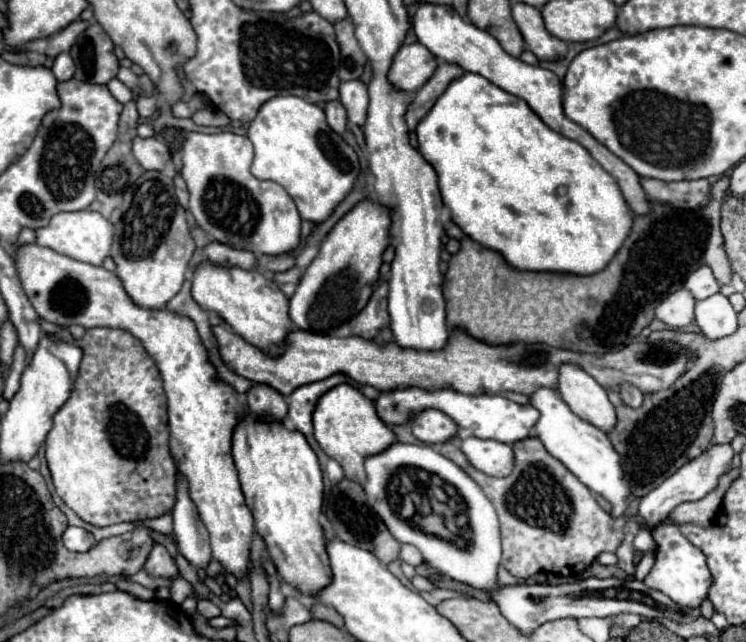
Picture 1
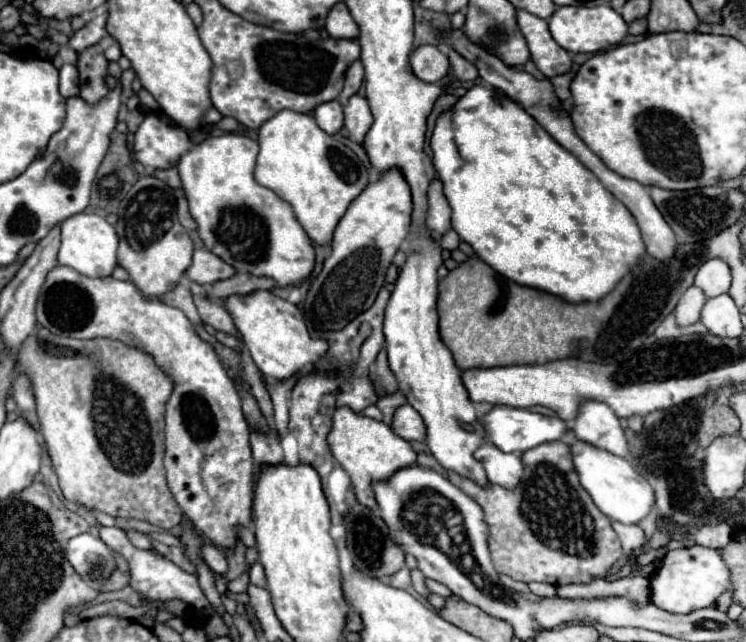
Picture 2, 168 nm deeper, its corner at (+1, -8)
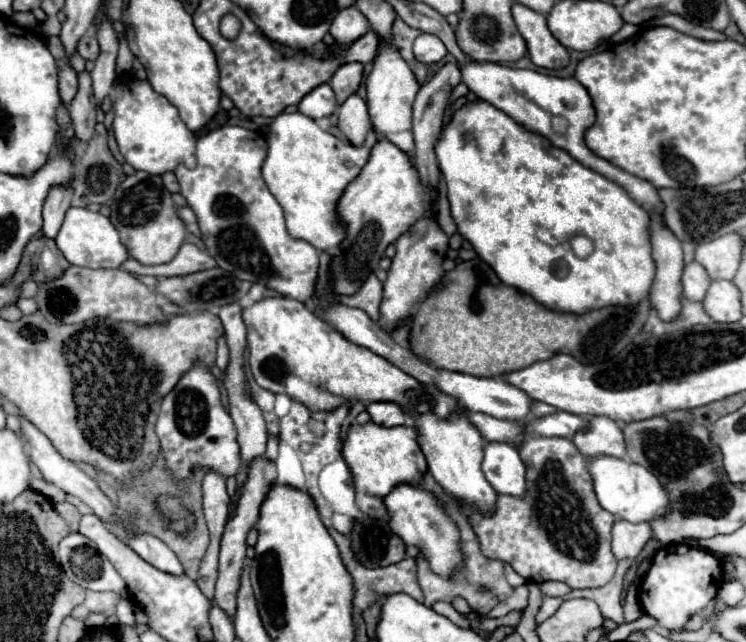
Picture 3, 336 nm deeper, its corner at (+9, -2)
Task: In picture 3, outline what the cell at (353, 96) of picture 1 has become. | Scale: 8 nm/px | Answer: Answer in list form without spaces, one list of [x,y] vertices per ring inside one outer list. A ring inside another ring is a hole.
[[[358,94],[348,96],[348,100],[344,104],[340,104],[338,128],[354,146],[364,144],[364,138],[370,130],[370,118],[368,118],[366,102]]]

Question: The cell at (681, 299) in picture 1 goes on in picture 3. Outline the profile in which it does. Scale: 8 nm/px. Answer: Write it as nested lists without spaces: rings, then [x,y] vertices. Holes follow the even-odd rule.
[[[690,262],[682,274],[682,296],[692,302],[700,302],[710,286],[710,278],[698,262]]]

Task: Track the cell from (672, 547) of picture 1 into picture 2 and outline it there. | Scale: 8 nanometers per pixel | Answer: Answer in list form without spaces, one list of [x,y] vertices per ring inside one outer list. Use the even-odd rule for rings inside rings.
[[[690,546],[670,550],[656,574],[650,578],[652,604],[670,614],[690,614],[694,610],[714,606],[716,598],[730,586],[730,570],[722,556],[706,546]]]

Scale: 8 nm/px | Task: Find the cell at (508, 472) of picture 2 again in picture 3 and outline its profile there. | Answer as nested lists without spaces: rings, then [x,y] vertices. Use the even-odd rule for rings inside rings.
[[[486,442],[482,472],[498,494],[524,494],[524,464],[508,442]]]

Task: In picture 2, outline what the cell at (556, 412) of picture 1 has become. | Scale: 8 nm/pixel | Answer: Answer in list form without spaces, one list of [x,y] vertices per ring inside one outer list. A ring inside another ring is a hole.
[[[572,442],[572,454],[574,454],[574,466],[580,476],[580,484],[584,490],[592,496],[594,504],[610,518],[622,524],[638,524],[642,518],[646,518],[654,506],[654,490],[648,484],[648,480],[634,468],[634,464],[626,458],[614,456],[606,450],[600,450],[596,446],[590,446],[586,442]]]

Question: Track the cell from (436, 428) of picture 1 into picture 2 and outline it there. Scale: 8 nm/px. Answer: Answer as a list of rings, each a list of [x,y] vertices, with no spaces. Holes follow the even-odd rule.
[[[402,404],[396,408],[390,428],[404,440],[424,440],[426,434],[420,414],[410,404]]]

